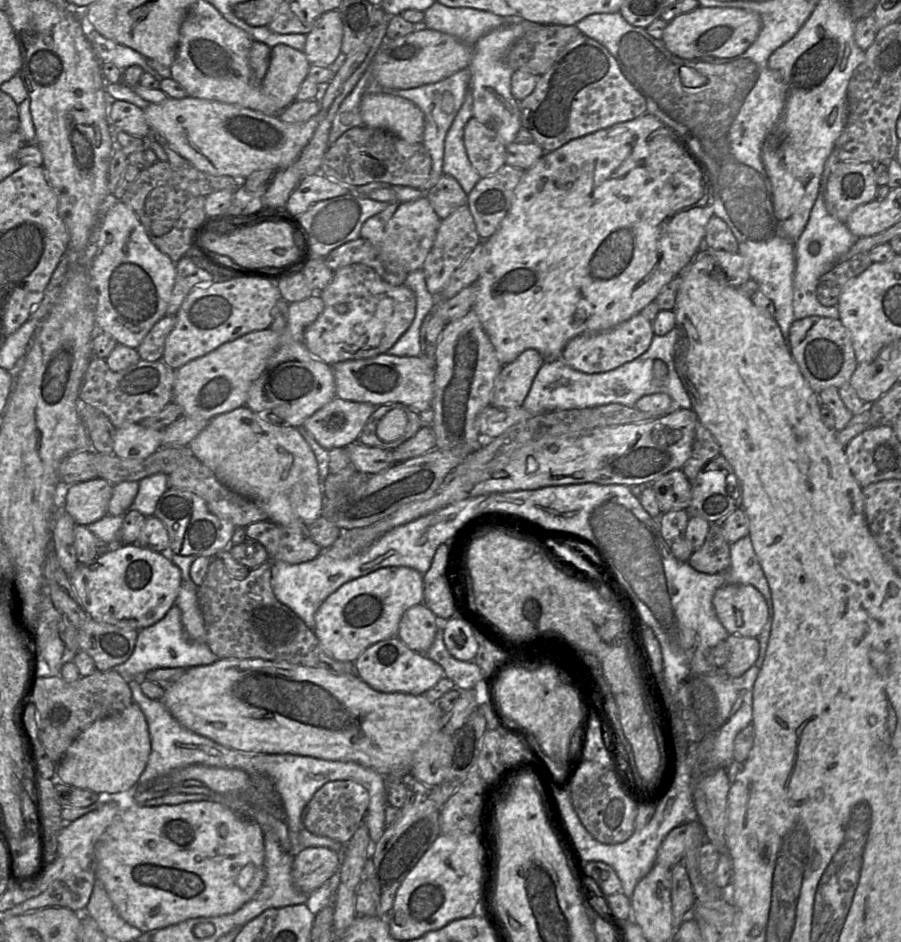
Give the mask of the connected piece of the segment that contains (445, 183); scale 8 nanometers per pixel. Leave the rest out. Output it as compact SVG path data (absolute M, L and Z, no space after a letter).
M442 174L437 183L425 196L441 220L467 204L467 194L458 181L450 175Z

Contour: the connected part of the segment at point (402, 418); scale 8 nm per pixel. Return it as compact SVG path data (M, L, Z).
M402 403L377 406L364 425L358 442L394 450L411 438L425 423L425 416Z

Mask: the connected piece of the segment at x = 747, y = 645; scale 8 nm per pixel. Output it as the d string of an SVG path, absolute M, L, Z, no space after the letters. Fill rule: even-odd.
M729 634L726 642L730 647L730 657L723 665L731 677L739 677L754 665L759 654L757 637L744 637Z

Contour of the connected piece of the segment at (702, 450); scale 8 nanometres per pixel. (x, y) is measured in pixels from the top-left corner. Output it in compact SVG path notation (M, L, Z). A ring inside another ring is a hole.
M698 421L695 427L691 455L681 470L692 482L699 471L719 454L720 447L713 435Z

